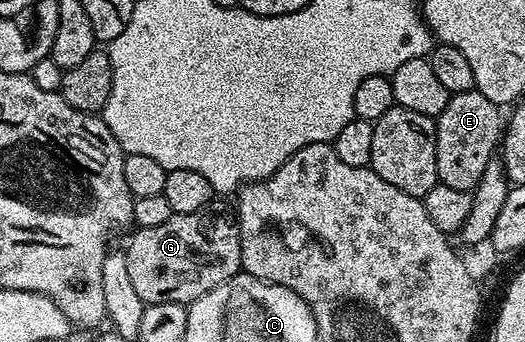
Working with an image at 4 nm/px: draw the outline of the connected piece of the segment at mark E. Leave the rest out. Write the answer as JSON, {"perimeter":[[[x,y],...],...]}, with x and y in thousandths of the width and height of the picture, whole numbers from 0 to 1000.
{"perimeter":[[[905,260],[861,278],[850,319],[842,319],[830,351],[830,520],[857,541],[857,553],[901,561],[926,482],[947,450],[956,418],[954,316],[941,295],[918,284]]]}

